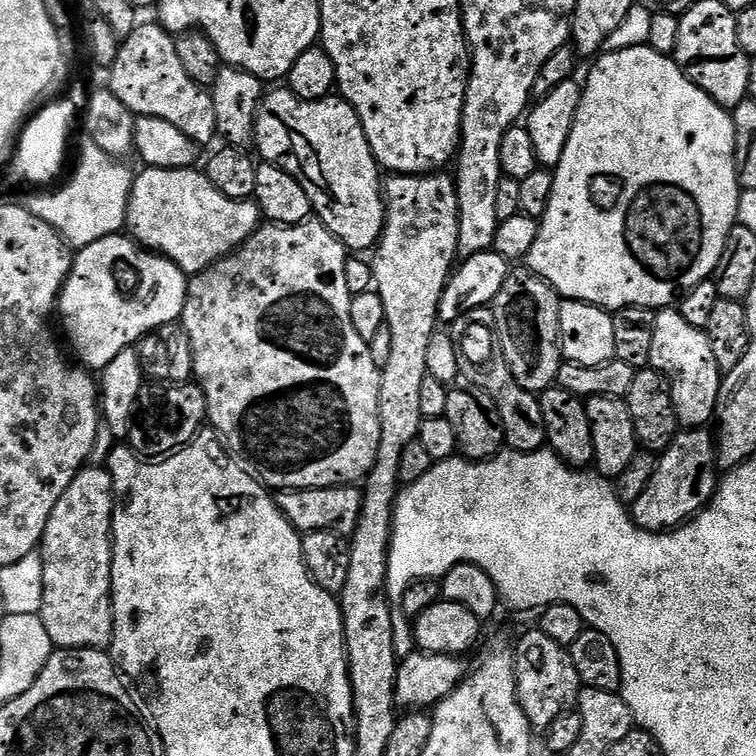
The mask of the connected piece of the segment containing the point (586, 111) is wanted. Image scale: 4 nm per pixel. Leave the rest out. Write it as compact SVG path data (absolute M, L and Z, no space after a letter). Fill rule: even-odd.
M651 46L642 48L631 48L630 50L618 50L617 52L605 51L603 55L595 61L596 69L588 76L588 84L583 85L584 93L582 102L578 106L578 114L574 118L574 130L570 130L570 142L566 142L566 150L562 150L562 162L552 172L554 178L554 194L550 194L550 206L546 210L543 220L540 221L538 238L534 238L534 246L530 246L530 254L526 258L531 271L537 276L541 276L553 290L560 293L565 300L581 300L587 304L593 304L599 308L615 310L617 308L650 308L653 310L668 310L673 307L681 298L694 286L698 286L703 280L709 279L719 269L720 259L724 256L726 242L730 238L730 230L736 222L738 214L738 202L740 201L741 186L736 177L736 143L734 142L734 122L731 115L720 105L716 104L704 91L701 90L690 77L676 65L672 56L663 56L660 52L654 51Z

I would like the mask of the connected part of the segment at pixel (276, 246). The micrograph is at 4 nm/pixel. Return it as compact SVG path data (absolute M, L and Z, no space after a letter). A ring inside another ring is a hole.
M315 218L309 219L303 224L273 224L268 222L257 228L256 233L244 244L240 245L236 251L230 253L229 256L223 256L217 264L212 264L206 270L195 273L188 281L188 297L184 303L182 327L186 330L186 334L190 338L190 346L192 347L192 375L195 383L199 384L200 389L204 392L204 401L208 407L206 413L207 423L210 425L211 431L215 432L217 437L222 441L227 455L231 457L235 463L239 464L244 471L249 472L252 477L260 481L260 483L269 490L356 486L367 477L376 461L378 442L380 441L380 374L382 369L378 366L374 366L374 358L370 354L370 343L362 338L362 334L358 334L358 330L354 330L354 322L350 318L350 302L353 296L346 284L346 264L349 259L349 249L344 247L343 242L339 240L338 237L334 234L330 234L328 227Z

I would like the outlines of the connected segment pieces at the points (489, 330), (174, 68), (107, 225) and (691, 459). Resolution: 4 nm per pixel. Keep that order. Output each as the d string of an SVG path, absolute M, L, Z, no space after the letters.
M490 310L467 312L451 325L451 335L456 342L456 353L463 379L482 382L494 398L498 414L502 418L505 445L514 452L538 452L547 445L546 421L542 418L542 406L537 393L522 390L510 374L510 366L504 357L500 339L496 337L494 314Z
M137 23L132 33L120 45L120 53L110 70L110 87L118 94L118 102L137 117L153 116L178 126L186 138L198 146L217 139L214 102L211 91L199 88L182 67L173 33L161 28L159 23Z
M88 142L85 145L80 152L80 161L76 164L76 173L65 188L26 200L26 206L33 216L59 232L61 238L76 250L90 246L90 242L98 242L125 231L134 179L133 169L124 165L127 163L106 154L106 150L94 143Z
M704 428L677 431L672 445L659 457L650 486L630 506L630 515L642 530L671 533L704 511L718 487L718 457L716 441L711 431Z

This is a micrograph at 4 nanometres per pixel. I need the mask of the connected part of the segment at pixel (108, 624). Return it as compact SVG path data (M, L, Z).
M85 466L66 486L58 506L46 522L44 537L38 549L42 558L42 610L40 621L46 626L53 645L61 648L107 649L112 643L112 512L116 494L112 490L112 474L104 466Z

